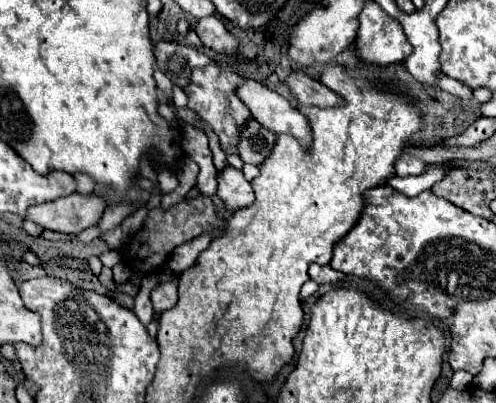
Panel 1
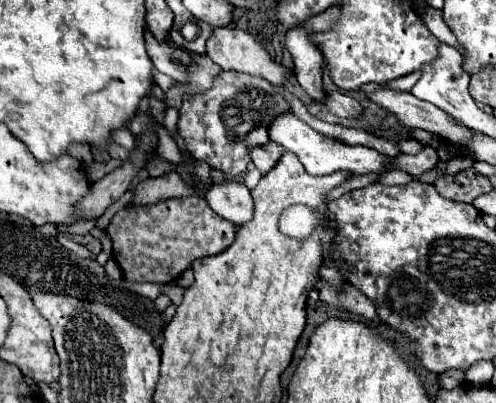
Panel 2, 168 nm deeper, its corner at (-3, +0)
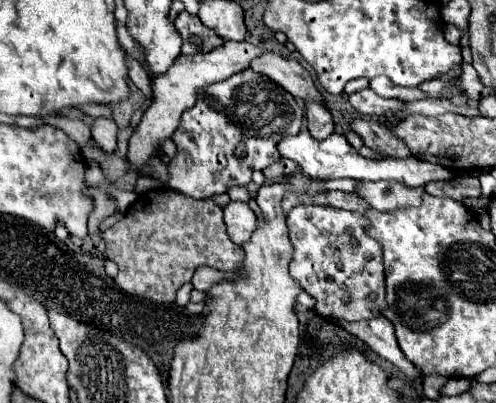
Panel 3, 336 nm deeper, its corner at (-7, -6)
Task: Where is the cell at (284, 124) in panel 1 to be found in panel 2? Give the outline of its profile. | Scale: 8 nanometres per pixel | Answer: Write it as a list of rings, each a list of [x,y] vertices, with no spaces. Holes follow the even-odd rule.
[[[283,114],[283,116],[275,118],[275,122],[269,126],[269,138],[273,142],[281,144],[285,150],[293,152],[301,160],[305,170],[309,174],[313,174],[313,176],[331,174],[335,170],[343,170],[343,172],[349,172],[349,174],[381,174],[381,172],[393,170],[393,162],[395,162],[395,158],[379,154],[373,148],[349,146],[349,144],[345,144],[341,140],[327,138],[327,136],[315,132],[305,122],[301,122],[295,114]]]

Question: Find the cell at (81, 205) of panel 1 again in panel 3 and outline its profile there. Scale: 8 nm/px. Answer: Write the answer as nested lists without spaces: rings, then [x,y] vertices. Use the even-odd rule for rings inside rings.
[[[225,42],[223,46],[219,46],[207,54],[193,54],[193,56],[181,54],[179,58],[175,58],[173,66],[165,74],[159,74],[153,78],[153,94],[155,94],[153,104],[145,110],[139,126],[135,128],[133,136],[129,138],[129,152],[127,152],[129,164],[135,168],[141,168],[159,152],[159,144],[173,136],[175,128],[179,126],[183,110],[187,110],[195,104],[197,92],[201,88],[227,80],[229,76],[245,70],[249,66],[249,62],[263,52],[265,52],[263,48],[257,48],[249,42]]]

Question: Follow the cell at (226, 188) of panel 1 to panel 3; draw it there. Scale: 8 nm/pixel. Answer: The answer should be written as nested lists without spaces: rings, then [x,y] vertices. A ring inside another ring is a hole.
[[[229,202],[223,208],[227,234],[235,244],[245,244],[257,228],[257,216],[247,202]]]

